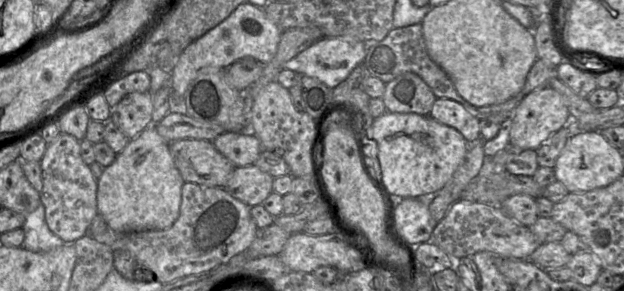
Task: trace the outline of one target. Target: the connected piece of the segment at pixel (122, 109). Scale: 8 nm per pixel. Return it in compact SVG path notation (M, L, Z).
M132 92L112 108L110 120L131 140L154 124L152 114L153 94Z

